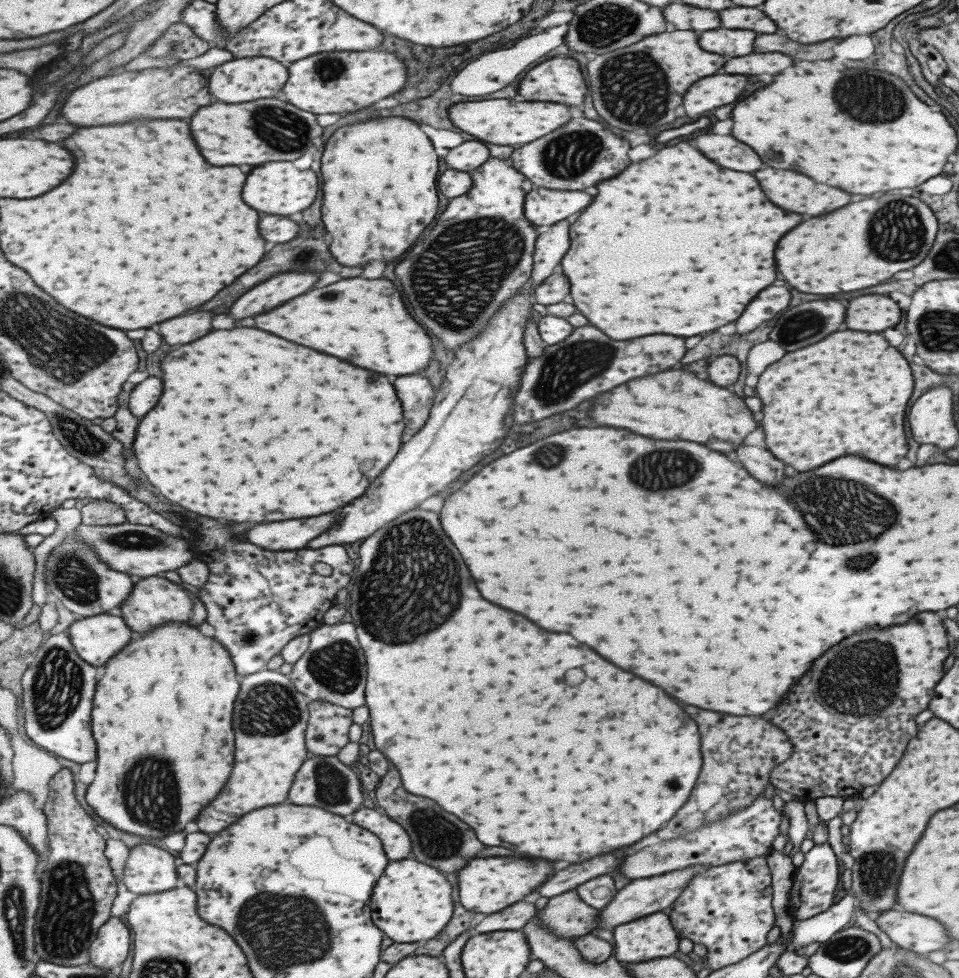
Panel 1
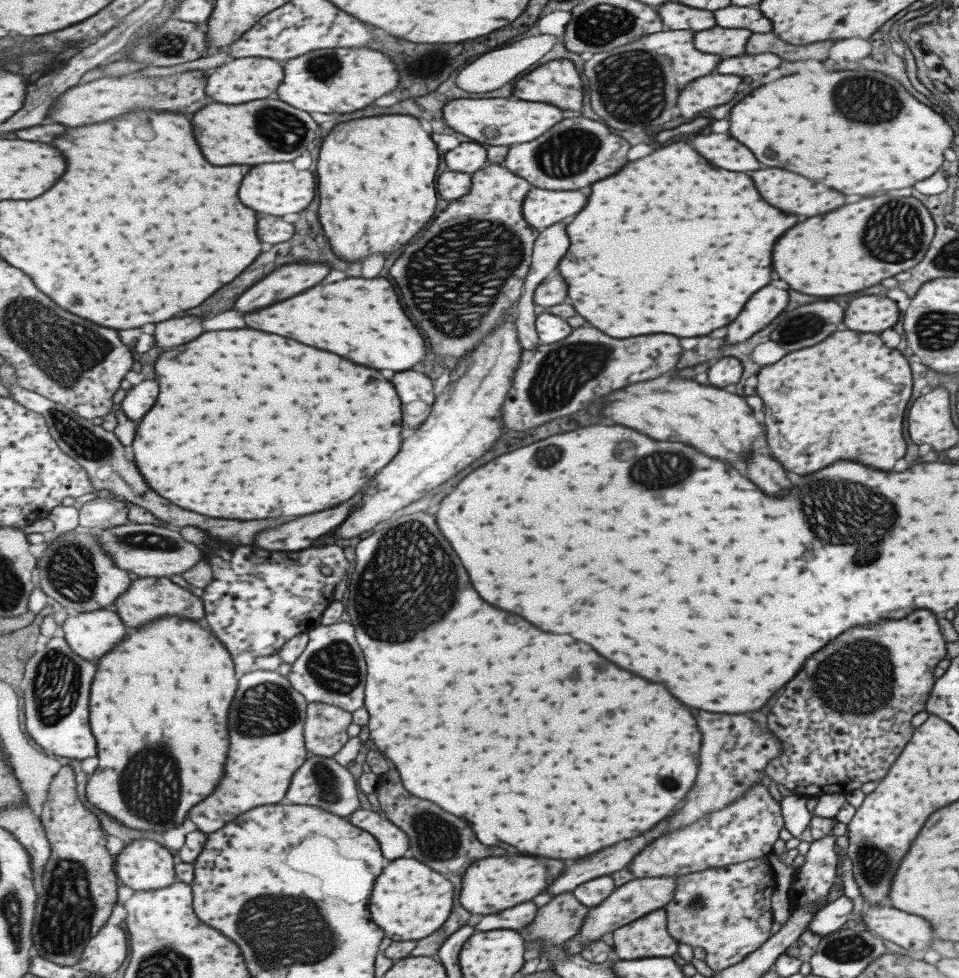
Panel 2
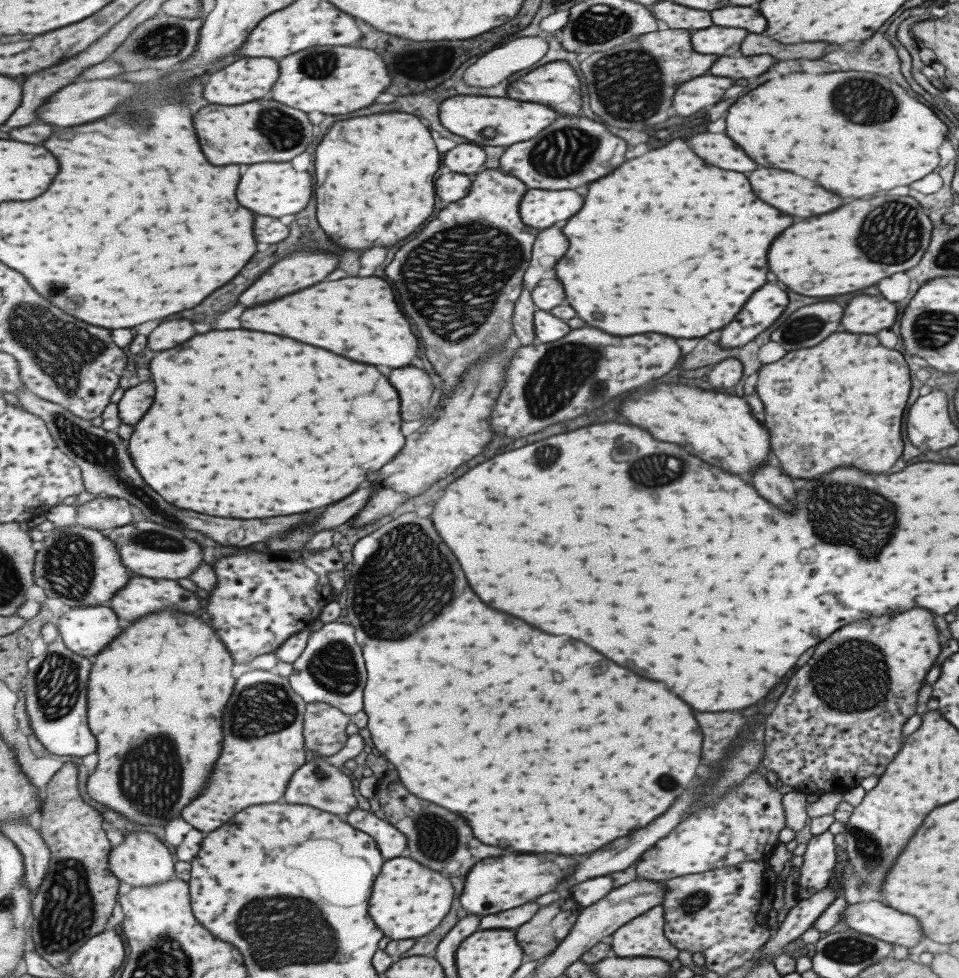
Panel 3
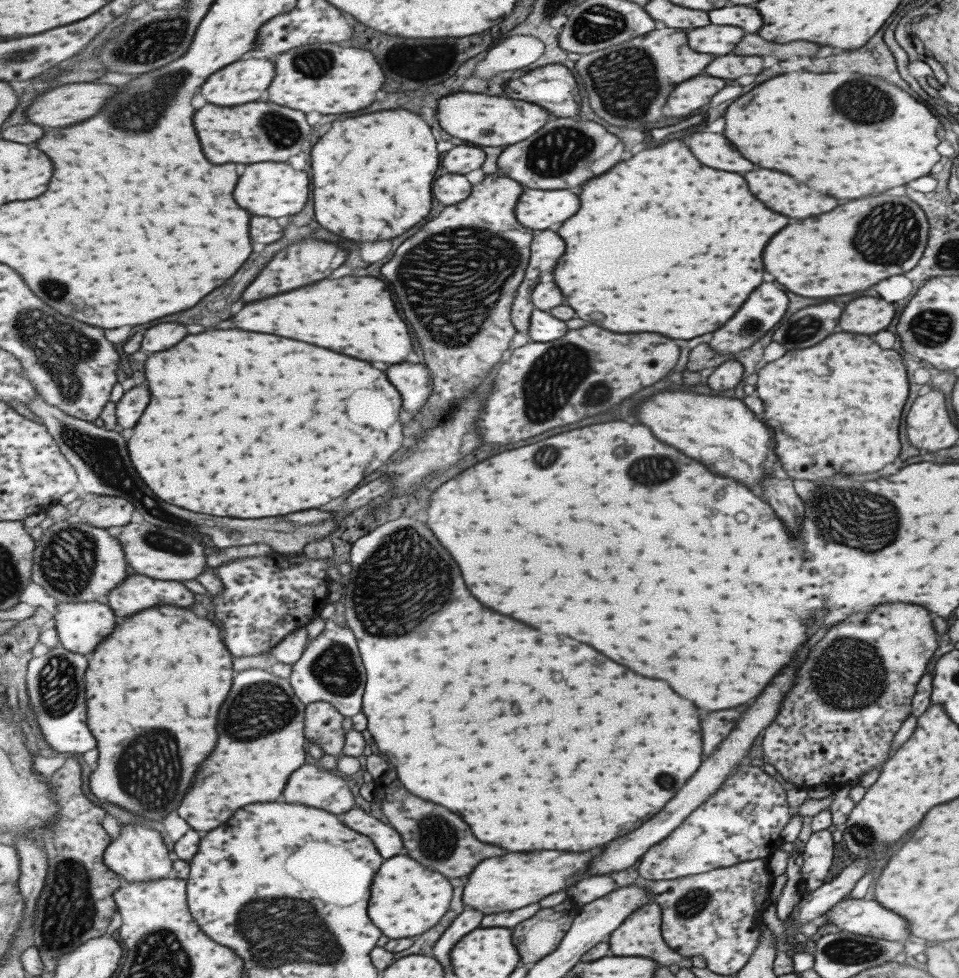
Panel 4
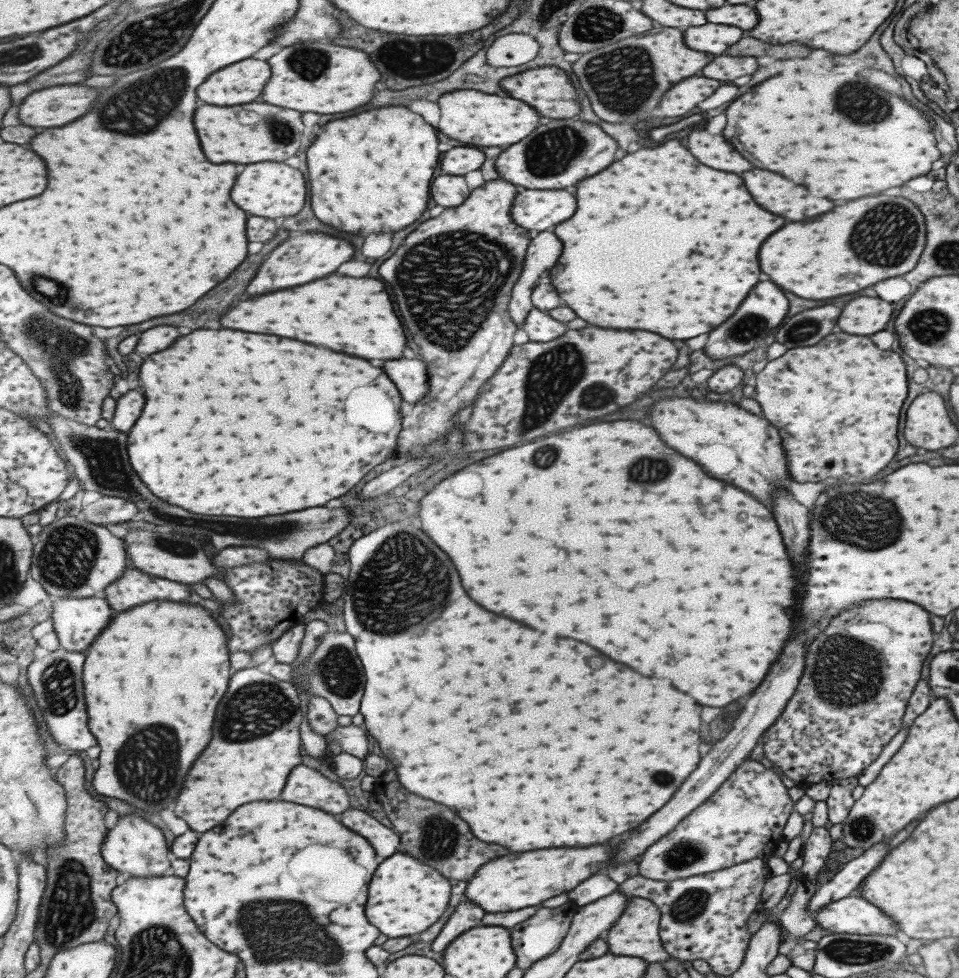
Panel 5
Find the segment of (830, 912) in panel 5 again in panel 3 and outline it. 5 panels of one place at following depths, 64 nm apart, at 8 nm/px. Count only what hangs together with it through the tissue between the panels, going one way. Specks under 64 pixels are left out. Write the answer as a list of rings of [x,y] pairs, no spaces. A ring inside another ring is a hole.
[[[859,902],[847,906],[843,922],[855,932],[869,934],[887,944],[905,946],[907,950],[917,946],[925,936],[921,934],[921,926],[913,916],[901,914],[879,902]]]

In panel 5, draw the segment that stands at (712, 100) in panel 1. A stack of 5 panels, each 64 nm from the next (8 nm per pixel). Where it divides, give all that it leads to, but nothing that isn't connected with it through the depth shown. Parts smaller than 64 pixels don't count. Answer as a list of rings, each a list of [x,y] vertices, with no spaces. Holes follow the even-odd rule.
[[[685,78],[669,88],[667,94],[663,94],[659,108],[665,112],[665,116],[683,116],[691,108],[695,108],[701,100],[705,100],[709,94],[713,94],[715,88],[719,88],[721,82],[711,78]]]

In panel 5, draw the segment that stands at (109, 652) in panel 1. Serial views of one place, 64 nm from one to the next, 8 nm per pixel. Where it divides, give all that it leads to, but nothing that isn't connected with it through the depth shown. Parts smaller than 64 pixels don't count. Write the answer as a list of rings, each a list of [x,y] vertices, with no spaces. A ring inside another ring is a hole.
[[[53,598],[53,622],[55,632],[59,636],[59,644],[71,652],[89,652],[93,644],[109,630],[107,626],[113,622],[115,612],[111,612],[111,604],[103,598]]]

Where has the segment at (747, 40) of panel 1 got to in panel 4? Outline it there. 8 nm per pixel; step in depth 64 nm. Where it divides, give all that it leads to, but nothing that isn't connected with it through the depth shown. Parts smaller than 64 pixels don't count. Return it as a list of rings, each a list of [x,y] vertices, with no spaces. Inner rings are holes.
[[[705,26],[697,30],[687,32],[687,42],[691,50],[697,50],[701,54],[729,54],[735,44],[741,40],[745,32],[741,28],[731,28],[731,26]]]

